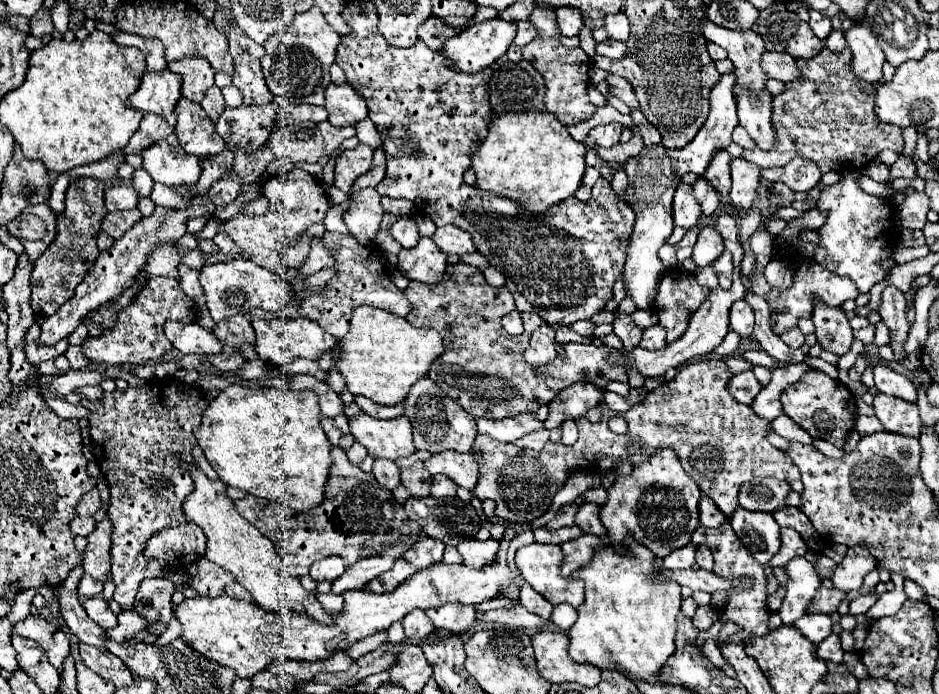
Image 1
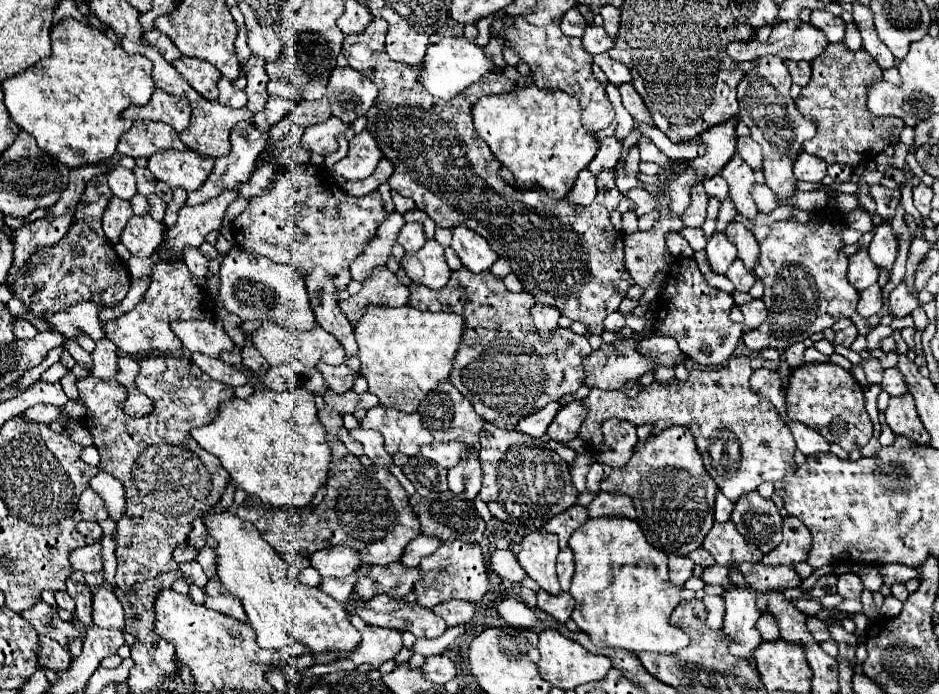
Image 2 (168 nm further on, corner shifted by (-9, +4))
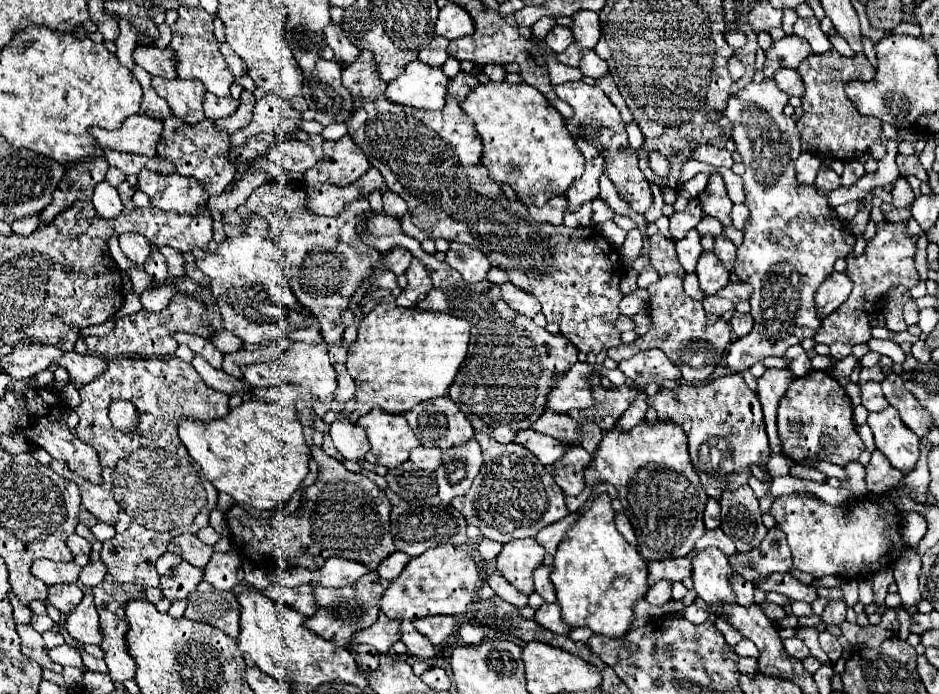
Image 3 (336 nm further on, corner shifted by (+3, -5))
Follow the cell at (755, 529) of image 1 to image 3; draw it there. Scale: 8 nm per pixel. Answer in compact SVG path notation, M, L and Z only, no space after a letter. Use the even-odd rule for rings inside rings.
M742 486L736 492L728 492L720 496L720 528L726 536L730 536L738 548L738 552L748 552L760 546L766 538L768 528L760 520L758 498L754 496L750 486Z

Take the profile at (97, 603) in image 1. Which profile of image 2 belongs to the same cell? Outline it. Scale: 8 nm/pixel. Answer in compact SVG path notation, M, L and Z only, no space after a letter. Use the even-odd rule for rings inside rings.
M98 587L94 593L92 623L102 629L124 629L124 609L106 587Z

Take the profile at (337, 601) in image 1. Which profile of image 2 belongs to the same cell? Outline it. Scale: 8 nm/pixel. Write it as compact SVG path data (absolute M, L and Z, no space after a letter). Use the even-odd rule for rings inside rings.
M376 595L368 603L348 601L346 609L352 615L360 615L370 625L378 625L378 627L392 625L392 629L410 631L414 637L436 639L446 631L446 623L430 609L420 607L418 603L390 599L386 595Z

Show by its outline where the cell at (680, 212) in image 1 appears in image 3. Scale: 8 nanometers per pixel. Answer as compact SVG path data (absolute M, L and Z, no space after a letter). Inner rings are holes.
M694 198L688 202L688 206L682 212L674 212L670 216L670 234L674 240L680 240L688 234L688 230L696 228L696 224L702 218L702 206L700 200Z

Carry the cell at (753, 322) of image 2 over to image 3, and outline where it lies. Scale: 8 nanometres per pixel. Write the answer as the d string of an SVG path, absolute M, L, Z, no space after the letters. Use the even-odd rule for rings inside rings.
M734 312L732 320L730 320L730 326L732 326L732 330L736 332L738 338L746 336L752 330L752 324L754 324L752 316L750 314L740 314L740 312Z

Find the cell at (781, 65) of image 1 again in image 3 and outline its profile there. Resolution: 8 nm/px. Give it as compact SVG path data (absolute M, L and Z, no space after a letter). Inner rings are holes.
M780 68L774 74L774 82L788 94L788 96L804 96L804 82L796 70Z

